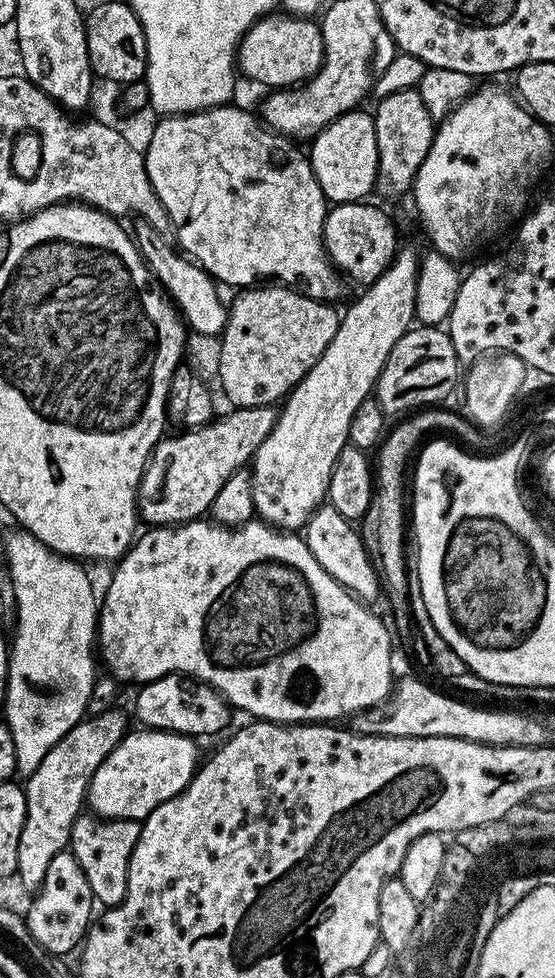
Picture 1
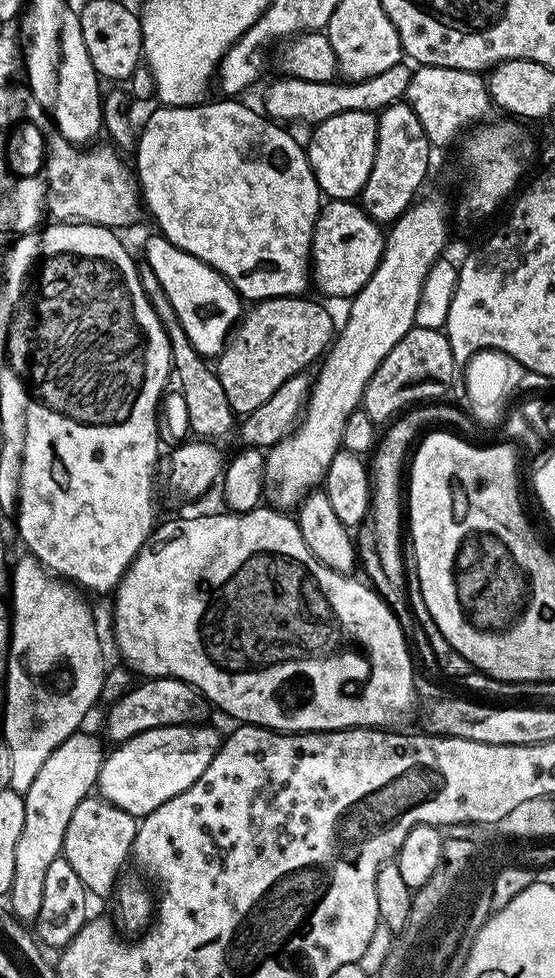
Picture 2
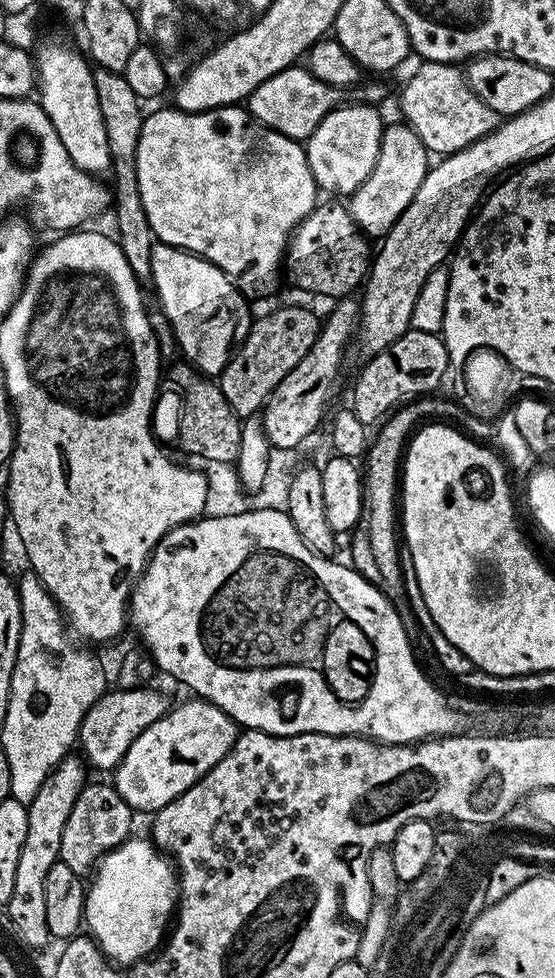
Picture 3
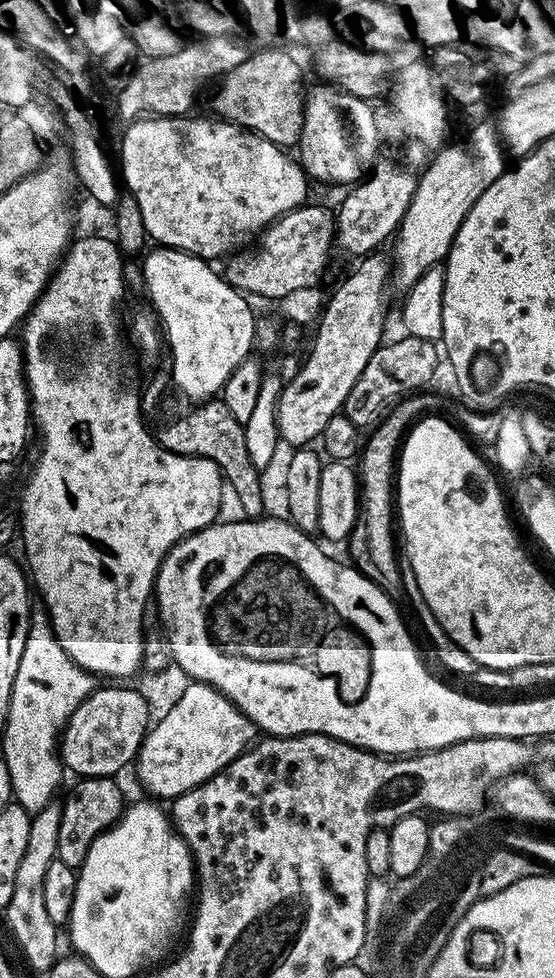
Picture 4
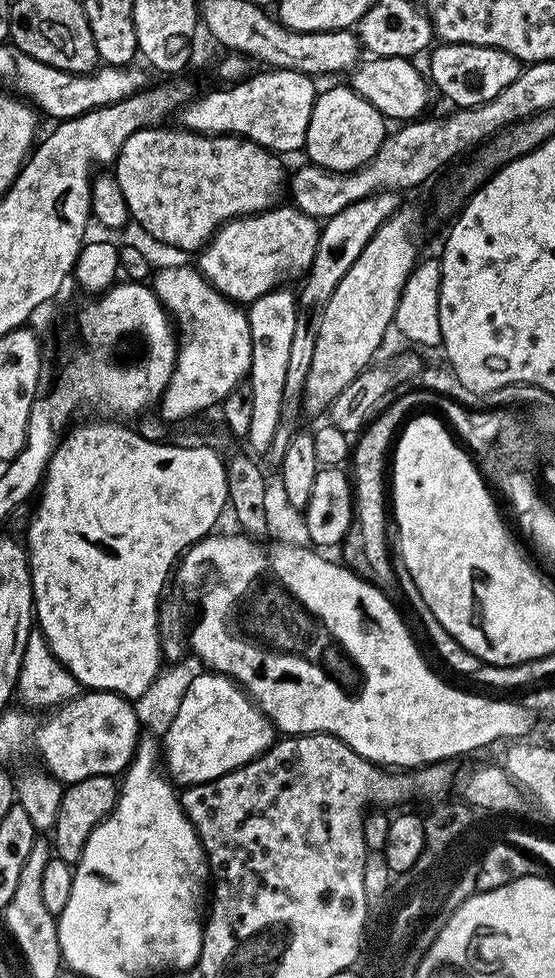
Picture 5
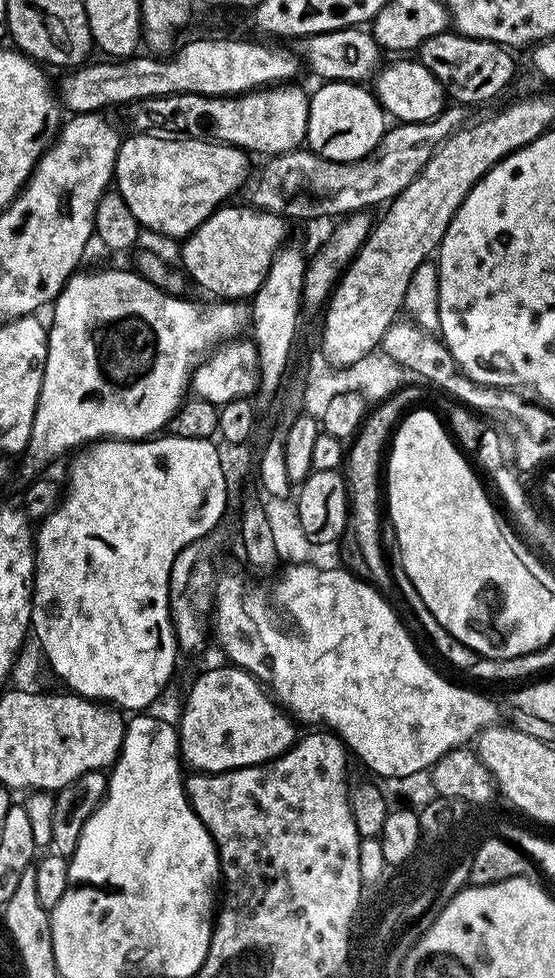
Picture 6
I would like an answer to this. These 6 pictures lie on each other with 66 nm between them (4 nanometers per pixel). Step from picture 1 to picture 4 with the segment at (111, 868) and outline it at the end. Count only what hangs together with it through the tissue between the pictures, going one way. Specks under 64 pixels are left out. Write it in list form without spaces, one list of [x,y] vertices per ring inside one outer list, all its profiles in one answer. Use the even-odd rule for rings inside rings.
[[[85,776],[75,782],[77,784],[68,792],[68,801],[63,801],[60,809],[62,822],[58,826],[56,858],[66,862],[66,866],[79,869],[92,843],[120,821],[126,807],[126,799],[124,800],[123,790],[111,776]]]

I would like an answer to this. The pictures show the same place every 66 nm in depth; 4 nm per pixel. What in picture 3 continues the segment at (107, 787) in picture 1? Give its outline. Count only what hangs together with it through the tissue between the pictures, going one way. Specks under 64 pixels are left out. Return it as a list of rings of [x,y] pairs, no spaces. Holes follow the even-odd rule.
[[[188,698],[185,704],[171,709],[168,715],[158,718],[154,726],[142,730],[138,738],[124,750],[122,762],[114,769],[114,787],[118,794],[137,813],[155,814],[162,806],[174,802],[194,782],[198,782],[234,746],[238,726],[208,700]]]

